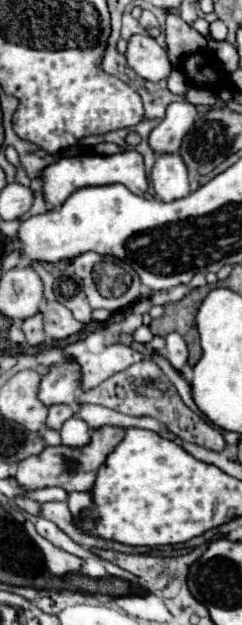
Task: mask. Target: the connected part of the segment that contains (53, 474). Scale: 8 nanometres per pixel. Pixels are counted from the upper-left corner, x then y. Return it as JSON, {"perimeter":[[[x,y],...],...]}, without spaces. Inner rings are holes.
{"perimeter":[[[100,427],[92,431],[92,443],[82,449],[70,449],[64,445],[46,447],[40,455],[28,457],[26,461],[18,463],[16,481],[28,491],[44,489],[44,487],[62,487],[66,491],[90,491],[94,487],[98,469],[106,463],[106,457],[118,447],[124,435],[126,431],[122,427]]]}

